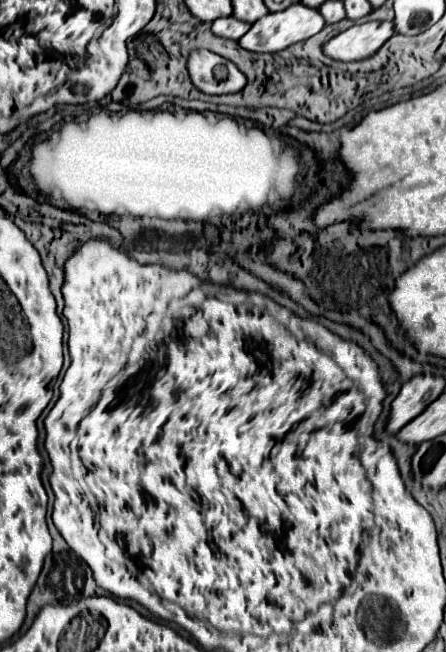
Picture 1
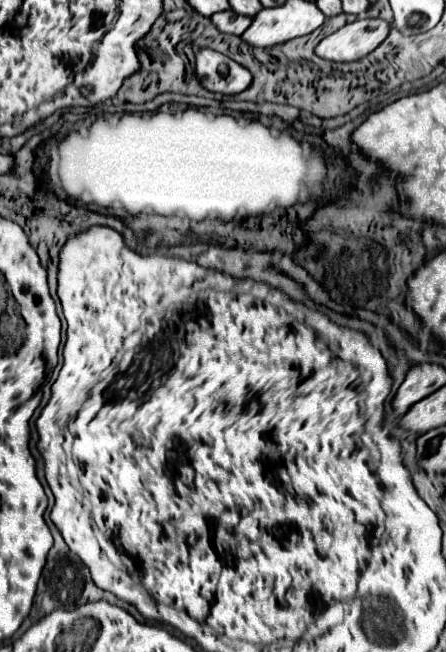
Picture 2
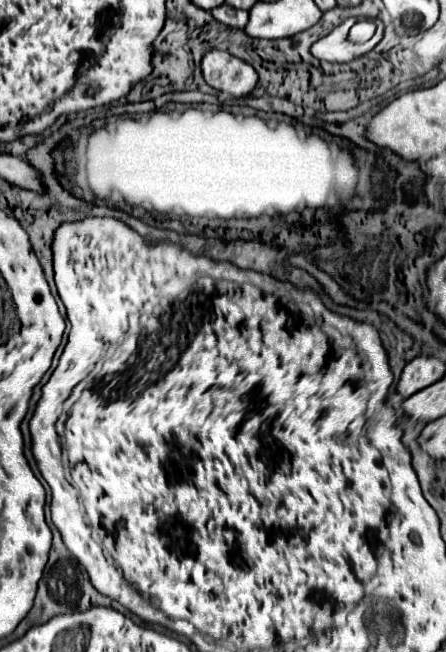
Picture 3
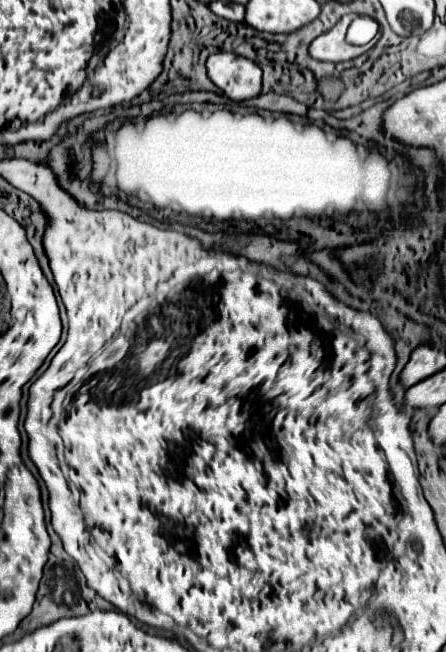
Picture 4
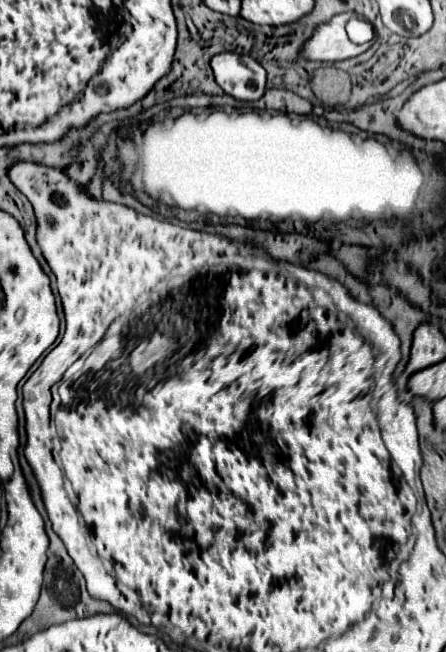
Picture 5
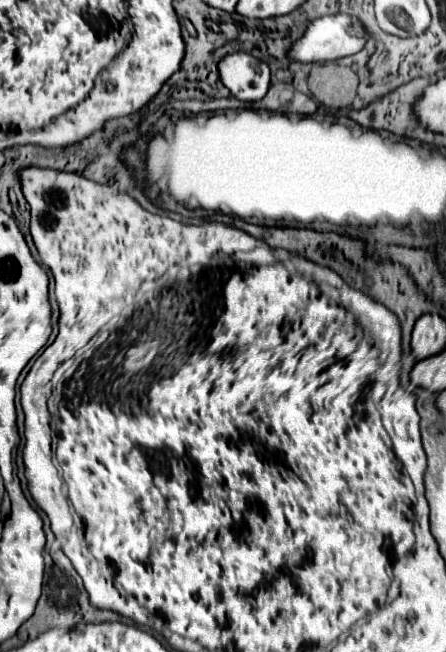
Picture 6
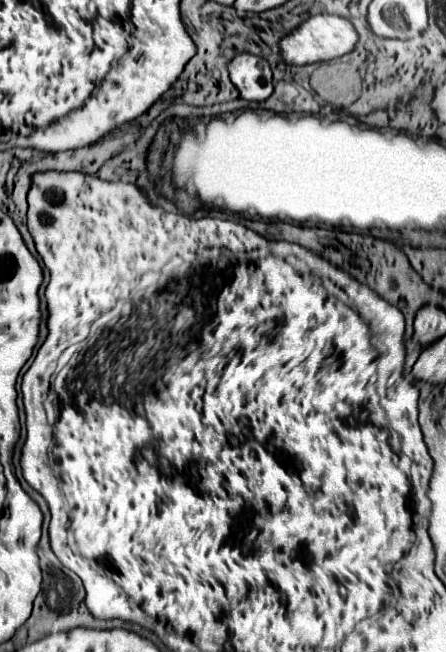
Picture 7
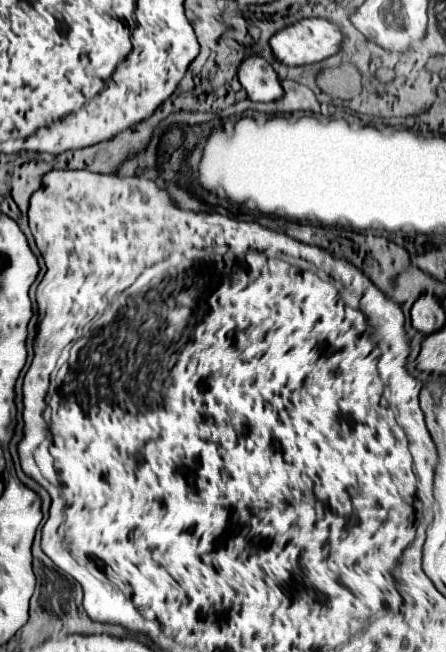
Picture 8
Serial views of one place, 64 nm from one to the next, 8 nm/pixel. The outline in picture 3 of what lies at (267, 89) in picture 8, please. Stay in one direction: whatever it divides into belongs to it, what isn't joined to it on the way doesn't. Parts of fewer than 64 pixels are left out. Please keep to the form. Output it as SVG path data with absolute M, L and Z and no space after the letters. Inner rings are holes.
M208 50L200 62L200 68L208 86L228 92L234 98L248 96L252 88L256 88L256 70L228 52Z

